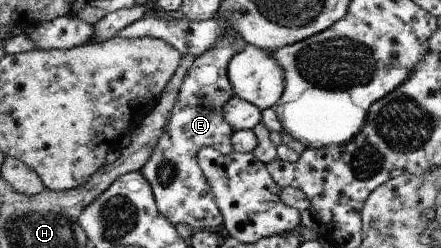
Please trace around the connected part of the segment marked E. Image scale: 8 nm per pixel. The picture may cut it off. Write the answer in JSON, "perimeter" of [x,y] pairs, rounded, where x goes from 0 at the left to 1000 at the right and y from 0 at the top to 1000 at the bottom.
{"perimeter":[[[490,69],[490,81],[501,101],[501,113],[510,121],[510,137],[501,141],[501,161],[488,194],[481,194],[460,226],[444,230],[435,270],[422,290],[397,407],[397,427],[385,452],[379,516],[354,573],[340,641],[317,685],[333,742],[340,742],[358,851],[395,911],[415,899],[429,907],[438,927],[483,923],[506,903],[506,875],[490,827],[478,754],[472,746],[465,698],[449,665],[447,621],[458,593],[483,593],[508,625],[522,625],[528,613],[528,593],[522,577],[522,548],[526,548],[528,528],[506,460],[510,423],[531,387],[515,306],[515,270],[522,242],[542,206],[549,206],[558,181],[558,169],[542,145],[542,133],[522,117],[497,69]]]}

